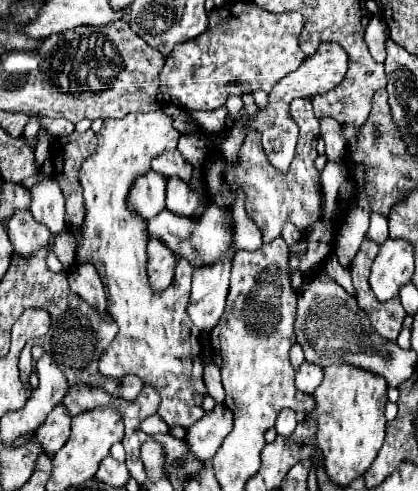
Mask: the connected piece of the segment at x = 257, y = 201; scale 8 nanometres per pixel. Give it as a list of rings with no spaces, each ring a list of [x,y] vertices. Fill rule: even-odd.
[[[294,99],[290,103],[290,117],[298,123],[300,133],[298,133],[296,155],[294,155],[292,165],[288,167],[286,173],[278,171],[270,165],[258,133],[246,135],[244,145],[242,145],[240,155],[238,155],[238,163],[234,167],[228,165],[224,159],[220,159],[218,165],[216,165],[216,161],[212,161],[210,167],[208,167],[208,159],[204,161],[206,191],[208,191],[210,201],[230,207],[234,203],[236,189],[244,189],[248,217],[254,219],[254,223],[260,227],[260,231],[264,235],[264,243],[270,243],[272,239],[280,237],[286,221],[294,223],[298,229],[304,231],[310,225],[318,223],[322,217],[322,211],[320,211],[320,205],[322,205],[320,171],[314,167],[314,161],[318,157],[316,143],[320,139],[320,121],[314,117],[310,99]]]

